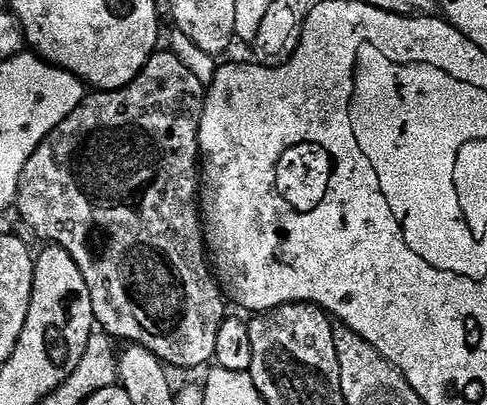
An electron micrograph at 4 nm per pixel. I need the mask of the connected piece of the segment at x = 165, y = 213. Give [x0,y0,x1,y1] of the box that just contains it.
[16,52,228,370]

